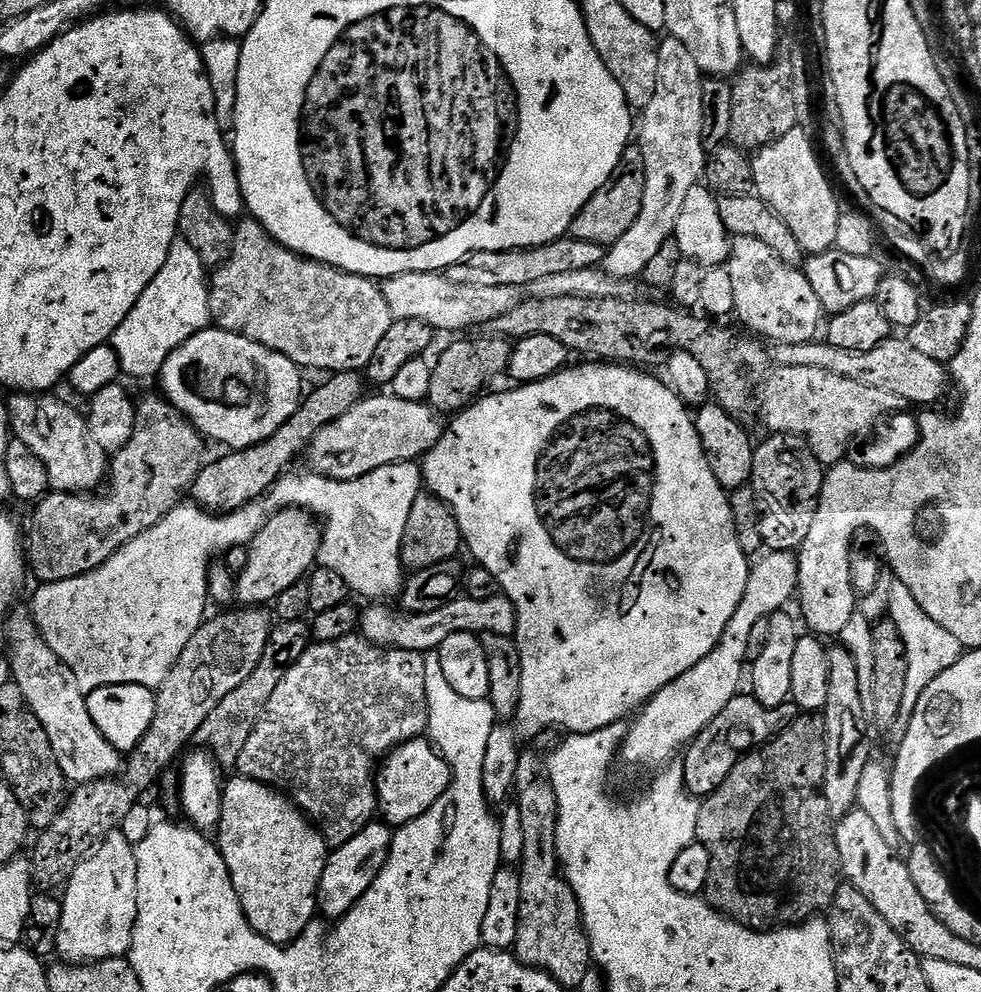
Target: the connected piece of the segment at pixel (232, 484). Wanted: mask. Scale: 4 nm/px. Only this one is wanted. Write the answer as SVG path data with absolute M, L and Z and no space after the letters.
M338 372L327 377L325 384L320 384L312 393L305 395L301 399L298 410L294 410L294 414L290 414L290 418L282 426L278 426L278 430L270 438L266 438L262 442L258 442L249 448L237 448L229 451L228 456L224 456L221 460L205 463L201 468L198 478L192 483L190 496L199 507L206 512L213 514L223 514L226 512L236 512L239 508L244 508L248 504L253 504L255 500L261 499L267 493L268 489L285 475L293 467L292 464L296 459L303 457L308 451L308 445L312 443L318 430L322 426L326 426L330 422L337 420L346 414L346 410L350 410L350 406L354 406L366 395L366 380L361 373L358 372Z

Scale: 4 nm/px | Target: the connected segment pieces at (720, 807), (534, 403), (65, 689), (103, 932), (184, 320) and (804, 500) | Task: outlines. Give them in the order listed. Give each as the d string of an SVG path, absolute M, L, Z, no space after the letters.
M801 714L797 720L790 722L777 736L767 740L766 743L753 747L751 751L740 757L734 770L726 777L726 782L714 790L714 794L703 797L700 813L698 814L698 826L696 838L699 844L710 850L710 878L706 882L703 895L709 904L722 915L731 920L737 920L747 928L757 930L775 930L786 928L793 924L802 924L811 920L817 914L827 913L834 902L834 894L842 883L840 859L838 858L838 846L836 845L836 833L834 831L834 817L828 811L826 798L824 797L824 775L826 774L826 722L820 714Z
M584 362L581 364L584 364L581 368L565 366L550 378L539 380L533 384L512 386L509 392L496 392L493 396L481 395L475 402L468 404L463 411L457 412L451 417L440 441L422 458L422 480L427 491L452 508L454 518L460 527L463 543L466 545L467 551L469 548L473 558L476 559L473 561L479 567L490 570L490 574L494 574L499 591L507 596L508 601L511 602L516 611L516 635L514 639L518 646L518 654L522 658L522 698L518 702L514 723L516 723L517 734L524 740L538 735L543 728L565 728L565 733L568 734L597 732L603 728L609 728L612 724L619 723L622 720L621 717L627 712L632 710L634 712L647 704L655 692L662 690L670 682L674 682L674 678L686 674L686 670L698 666L698 662L702 662L702 658L706 658L706 654L710 654L710 650L714 650L714 646L720 640L722 630L726 630L726 622L730 622L738 602L742 602L742 594L746 590L746 582L748 581L750 560L742 550L742 546L738 546L738 538L734 534L734 518L728 501L729 493L720 485L718 478L714 478L714 470L710 470L710 462L706 458L704 447L698 438L696 421L689 405L685 404L663 379L655 380L654 377L647 376L644 370L639 367L625 366L620 362Z
M17 607L8 618L6 643L8 643L8 652L12 655L10 676L22 688L27 708L33 712L34 717L38 718L43 729L46 730L46 735L50 738L50 743L54 748L58 766L62 768L62 774L65 775L67 781L76 786L115 777L122 768L121 752L114 746L110 746L110 742L102 738L102 730L94 726L94 718L90 718L87 695L82 690L82 686L78 686L78 678L74 678L70 666L66 666L62 658L58 658L58 654L50 650L43 633L40 632L39 625L36 624L36 619L30 615L29 609L19 608Z
M123 831L112 832L84 857L63 892L62 926L58 930L56 943L56 952L61 961L70 964L96 964L100 960L127 957L131 953L138 918L138 862L135 847L124 837Z
M177 238L166 254L162 270L142 290L142 298L134 302L134 310L126 314L126 322L114 330L110 346L120 363L120 371L126 377L144 380L147 376L159 377L162 366L178 346L182 346L194 334L209 327L212 315L208 305L209 273L202 258L190 242Z
M772 434L767 437L769 440L764 440L755 445L754 448L754 466L752 467L752 479L750 486L756 495L758 502L758 514L760 515L760 533L764 539L764 548L774 552L796 552L799 549L800 543L806 538L806 534L810 534L810 526L814 522L814 514L818 510L818 502L820 501L820 491L824 485L824 474L826 471L825 465L818 462L818 458L808 449L808 443L800 436L789 436L787 434Z

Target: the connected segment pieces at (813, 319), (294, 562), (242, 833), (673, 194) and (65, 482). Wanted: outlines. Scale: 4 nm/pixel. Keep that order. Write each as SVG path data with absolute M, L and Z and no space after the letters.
M738 236L731 241L726 267L734 286L735 315L740 316L749 333L765 341L772 340L773 345L801 344L817 339L816 331L822 328L822 309L818 294L814 294L799 267L782 262L770 246L753 236Z
M282 508L268 517L252 543L247 545L250 562L238 574L236 599L244 606L268 606L284 590L294 586L311 573L320 555L321 525L317 517L302 508Z
M239 774L233 775L232 781L223 785L222 791L224 798L222 802L222 814L220 815L220 826L218 829L218 847L222 858L226 862L228 867L228 873L232 879L232 885L234 890L238 894L240 899L240 905L242 910L246 914L246 918L250 922L252 929L257 932L262 938L266 938L270 942L279 944L281 946L287 946L306 930L306 926L310 926L317 919L318 916L318 897L320 894L320 883L322 882L322 870L326 866L328 857L330 855L330 849L323 836L320 835L320 829L284 795L283 792L277 792L274 788L269 788L266 784L260 784L256 780L252 780L249 776L241 776Z
M671 38L659 41L658 72L656 93L650 99L650 104L638 116L638 143L642 150L644 163L644 193L642 194L642 208L638 210L638 218L634 218L634 226L618 238L605 251L604 271L619 280L629 282L643 277L647 264L654 258L662 246L662 242L673 239L675 223L682 212L682 204L690 188L699 185L704 178L704 162L706 151L704 148L704 135L702 134L702 73L698 62L690 58L690 50L682 46L682 42Z
M13 393L7 399L9 429L15 439L30 450L42 461L47 468L48 485L55 492L79 492L88 494L97 491L104 483L110 470L110 456L106 453L99 441L95 440L90 431L87 417L66 404L54 398L52 394Z

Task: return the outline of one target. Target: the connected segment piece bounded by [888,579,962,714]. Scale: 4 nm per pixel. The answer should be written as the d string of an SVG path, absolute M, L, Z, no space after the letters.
M893 579L890 586L888 616L898 626L898 630L902 634L902 642L906 646L909 665L906 694L902 697L902 713L910 714L924 687L934 678L938 678L938 674L942 674L942 670L954 666L954 662L958 662L961 658L962 649L958 638L954 638L954 634L942 630L942 626L938 626L938 622L934 622L934 618L930 618L930 614L926 614L926 610L922 610L922 606L918 606L918 602L914 602L914 594L910 594L910 590L906 590L906 586L902 586L902 582L897 579Z

